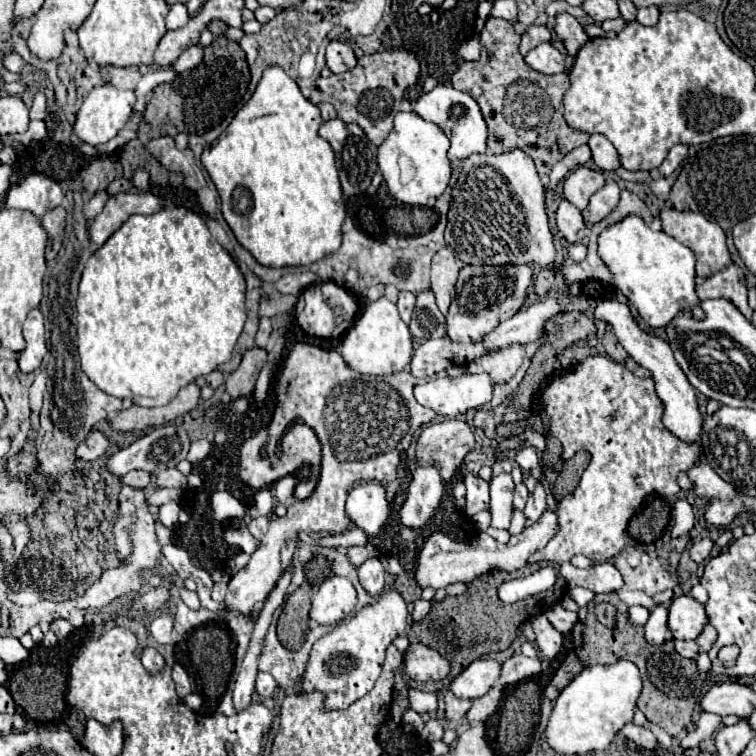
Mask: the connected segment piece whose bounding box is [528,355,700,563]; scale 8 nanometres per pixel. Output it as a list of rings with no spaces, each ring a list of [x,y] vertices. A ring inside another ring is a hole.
[[[590,355],[572,371],[556,377],[544,389],[542,403],[550,421],[548,431],[562,443],[560,461],[568,461],[580,449],[586,449],[592,461],[574,493],[558,503],[560,533],[542,551],[532,553],[528,563],[564,563],[578,553],[600,563],[612,559],[624,549],[628,521],[644,497],[650,493],[678,495],[676,477],[696,463],[700,447],[686,445],[664,429],[660,421],[664,405],[650,377],[640,379],[604,355]]]

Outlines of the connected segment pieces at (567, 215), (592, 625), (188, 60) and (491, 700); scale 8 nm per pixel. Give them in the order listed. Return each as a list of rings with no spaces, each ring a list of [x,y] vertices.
[[[566,199],[560,201],[558,211],[556,211],[556,225],[558,225],[558,233],[560,237],[564,237],[568,243],[578,243],[586,237],[588,229],[586,229],[586,221],[580,213],[578,207],[574,207],[572,203],[568,203]]]
[[[599,594],[595,596],[593,601],[594,603],[600,603],[610,599],[617,609],[616,631],[610,631],[608,627],[604,627],[594,617],[594,611],[592,611],[592,605],[590,605],[586,619],[578,621],[576,627],[572,629],[574,651],[580,657],[584,667],[590,667],[594,663],[614,663],[616,657],[620,657],[620,655],[636,661],[640,671],[642,671],[642,675],[644,675],[644,689],[642,689],[642,695],[640,695],[638,709],[646,715],[648,721],[660,725],[666,733],[676,737],[690,723],[694,707],[704,697],[706,681],[698,673],[696,661],[680,657],[674,651],[674,643],[672,641],[666,641],[662,645],[648,643],[644,639],[644,625],[636,625],[636,623],[632,623],[628,619],[628,613],[626,613],[628,606],[616,594]]]
[[[192,45],[192,47],[188,47],[188,49],[180,55],[180,59],[174,63],[172,69],[176,69],[178,73],[190,71],[190,69],[194,69],[202,59],[204,59],[204,47]]]
[[[492,687],[484,697],[474,699],[470,711],[466,713],[468,723],[474,725],[474,723],[480,723],[480,721],[486,721],[498,709],[500,699],[502,699],[502,691],[498,687]]]

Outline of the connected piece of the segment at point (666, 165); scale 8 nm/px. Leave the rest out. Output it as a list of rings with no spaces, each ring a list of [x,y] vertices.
[[[676,145],[672,147],[672,151],[668,153],[668,157],[664,159],[664,163],[660,165],[660,175],[668,177],[672,175],[676,169],[681,166],[684,159],[687,158],[688,147],[686,145]]]

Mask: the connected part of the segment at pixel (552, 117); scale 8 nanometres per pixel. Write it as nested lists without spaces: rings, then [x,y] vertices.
[[[488,17],[486,27],[480,33],[480,41],[480,61],[468,61],[460,65],[460,69],[452,75],[454,89],[468,93],[478,103],[488,125],[490,151],[520,147],[532,155],[540,177],[550,175],[554,163],[558,163],[572,149],[586,145],[590,137],[572,131],[564,121],[562,95],[570,87],[568,75],[544,75],[532,71],[518,51],[518,33],[514,31],[512,23],[504,19]]]

